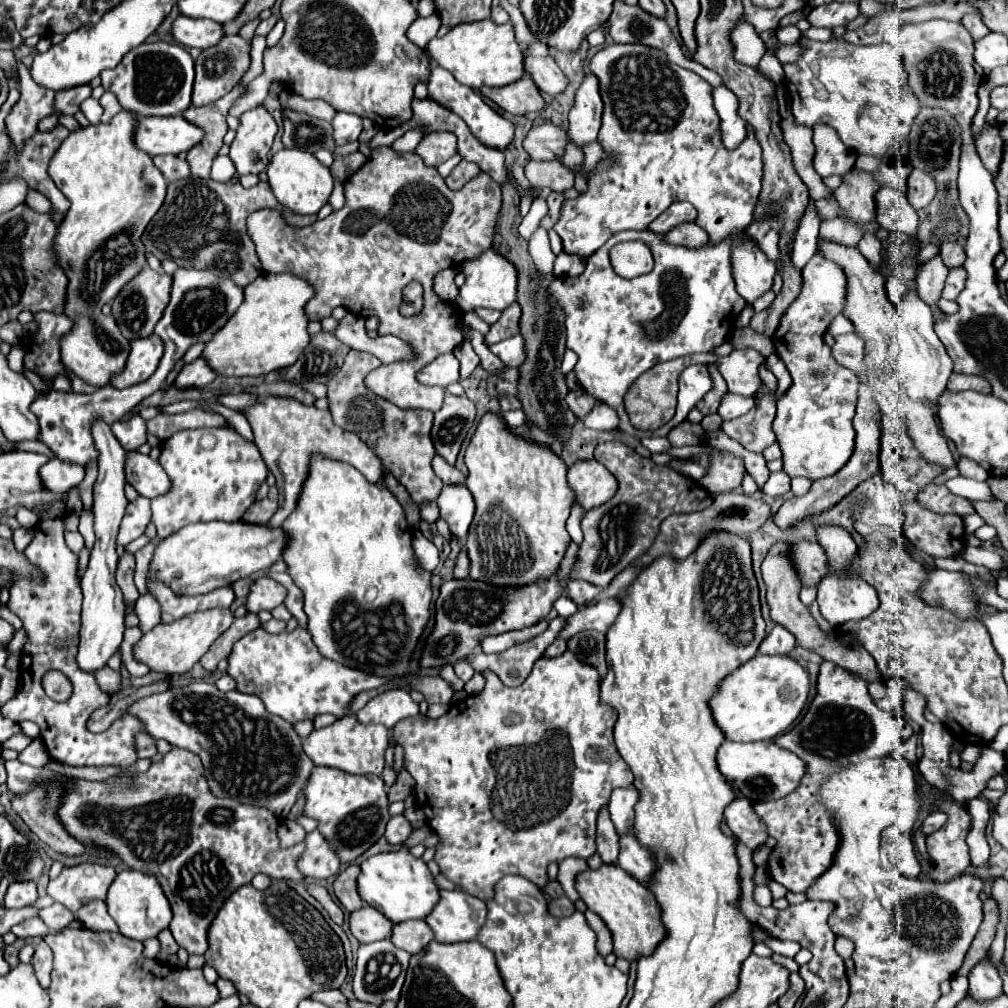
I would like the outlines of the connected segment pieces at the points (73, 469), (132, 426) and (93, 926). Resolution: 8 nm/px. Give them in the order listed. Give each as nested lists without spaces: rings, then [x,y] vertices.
[[[57,458],[49,460],[41,468],[41,478],[43,478],[45,488],[49,488],[51,492],[59,492],[59,494],[65,494],[69,488],[81,484],[83,476],[85,476],[85,468],[81,464],[61,462]]]
[[[133,414],[129,420],[119,420],[113,424],[113,434],[121,442],[127,452],[137,450],[141,444],[147,442],[147,428],[145,420],[139,414]]]
[[[93,900],[93,902],[85,904],[85,908],[81,908],[81,912],[77,914],[77,918],[89,930],[97,930],[97,932],[119,932],[115,920],[107,912],[107,904],[101,902],[101,900]]]

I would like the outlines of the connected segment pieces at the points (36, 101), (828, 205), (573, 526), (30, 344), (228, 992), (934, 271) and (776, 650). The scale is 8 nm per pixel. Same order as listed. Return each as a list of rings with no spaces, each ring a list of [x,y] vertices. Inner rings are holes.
[[[17,60],[17,70],[21,78],[21,98],[13,106],[11,114],[5,118],[7,134],[15,146],[15,152],[19,154],[23,150],[23,144],[35,134],[37,122],[45,116],[55,116],[55,92],[49,88],[39,86],[31,74],[29,68]]]
[[[831,194],[829,198],[825,198],[825,200],[819,200],[819,202],[815,202],[815,208],[817,208],[817,212],[819,212],[819,216],[823,218],[823,220],[829,220],[829,218],[837,218],[839,216],[839,204],[837,204],[837,200],[835,200],[835,196]]]
[[[573,506],[570,516],[566,522],[566,530],[571,536],[571,540],[579,545],[583,540],[583,533],[581,530],[581,520],[583,518],[583,510],[579,506]]]
[[[37,312],[35,314],[37,332],[21,340],[25,348],[25,366],[43,378],[51,378],[65,372],[59,360],[61,338],[73,328],[73,320],[65,314]]]
[[[219,978],[217,980],[217,988],[219,988],[219,992],[221,992],[221,996],[233,996],[234,994],[237,994],[241,999],[245,998],[243,1000],[242,1005],[249,1004],[249,1000],[247,1000],[246,996],[241,995],[237,990],[235,990],[235,986],[229,982],[229,980],[223,980],[223,978]]]
[[[933,256],[931,260],[927,260],[925,264],[921,264],[919,272],[917,272],[917,292],[919,292],[919,298],[931,306],[933,310],[933,316],[937,316],[939,308],[937,308],[937,300],[939,300],[939,294],[943,290],[943,284],[945,284],[945,278],[947,278],[947,272],[949,268],[943,264],[941,256]]]
[[[777,624],[769,632],[769,636],[761,642],[759,652],[763,652],[763,654],[789,654],[795,646],[797,646],[795,638],[783,626]]]

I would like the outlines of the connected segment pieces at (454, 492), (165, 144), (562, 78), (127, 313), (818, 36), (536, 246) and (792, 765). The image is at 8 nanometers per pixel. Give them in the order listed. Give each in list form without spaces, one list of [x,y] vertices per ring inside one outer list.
[[[465,484],[443,486],[437,498],[437,506],[441,518],[449,524],[451,534],[465,540],[465,532],[469,530],[469,524],[475,514],[475,502],[467,486]]]
[[[183,116],[141,118],[135,132],[135,144],[149,156],[177,156],[197,146],[203,140],[203,136],[205,130],[187,122]]]
[[[535,40],[523,54],[525,54],[525,72],[541,92],[557,96],[561,94],[561,90],[565,90],[567,76],[561,72],[555,58],[545,52],[545,44]]]
[[[145,266],[133,280],[129,280],[129,284],[125,284],[121,288],[121,292],[115,296],[115,300],[111,302],[113,308],[113,316],[121,326],[121,332],[127,340],[133,338],[145,338],[149,334],[153,334],[155,324],[161,320],[165,304],[169,304],[169,294],[171,294],[171,282],[173,276],[163,274],[163,272],[155,272],[149,266]]]
[[[809,28],[805,32],[805,36],[813,38],[813,40],[833,40],[833,30],[831,28]]]
[[[539,228],[533,238],[529,240],[529,254],[535,262],[535,268],[537,268],[537,276],[543,278],[547,274],[553,272],[553,262],[555,262],[555,254],[551,252],[551,246],[549,246],[549,236],[547,236],[547,230],[545,228]]]
[[[725,740],[725,744],[721,744],[717,752],[717,764],[721,768],[721,774],[727,776],[727,780],[733,784],[737,798],[745,796],[753,802],[783,798],[793,792],[793,788],[797,788],[801,784],[801,778],[805,776],[805,762],[793,752],[775,744],[775,740],[749,744]]]

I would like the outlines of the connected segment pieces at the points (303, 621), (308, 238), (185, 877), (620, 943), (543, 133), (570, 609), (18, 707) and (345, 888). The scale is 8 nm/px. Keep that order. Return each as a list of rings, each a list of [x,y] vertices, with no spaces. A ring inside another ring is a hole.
[[[269,572],[269,576],[287,588],[289,594],[287,594],[287,598],[285,598],[285,606],[287,606],[287,610],[291,612],[291,616],[297,620],[297,626],[307,628],[307,616],[305,616],[305,612],[303,612],[303,596],[301,596],[301,590],[297,590],[297,586],[289,580],[289,576],[287,576],[285,572],[281,572],[281,574]]]
[[[383,146],[383,148],[373,150],[371,156],[369,156],[369,160],[367,160],[355,174],[351,174],[351,176],[345,180],[345,206],[343,206],[341,210],[329,214],[329,216],[323,218],[323,220],[317,220],[317,222],[311,224],[311,226],[299,228],[299,226],[287,224],[287,222],[283,220],[283,216],[281,216],[279,210],[263,208],[263,210],[259,210],[259,212],[253,212],[253,214],[247,218],[247,230],[249,230],[249,236],[251,236],[253,244],[255,244],[255,248],[257,248],[257,254],[259,254],[259,260],[261,260],[265,272],[269,272],[269,274],[271,274],[271,272],[273,272],[273,274],[275,274],[275,272],[289,272],[289,274],[295,274],[295,276],[305,276],[309,282],[313,282],[313,286],[317,288],[317,296],[307,304],[307,312],[309,312],[309,318],[311,318],[311,320],[323,320],[323,318],[331,316],[333,308],[345,306],[345,308],[349,308],[349,312],[353,312],[353,314],[357,314],[357,316],[363,316],[363,318],[377,316],[379,322],[381,322],[381,324],[379,324],[379,334],[381,334],[381,336],[385,336],[385,334],[399,336],[403,342],[407,342],[407,344],[411,346],[411,350],[413,350],[413,354],[415,354],[413,360],[401,360],[401,362],[393,362],[393,364],[383,364],[383,366],[379,366],[377,370],[373,370],[373,372],[369,372],[369,374],[365,376],[365,378],[367,378],[367,380],[365,380],[365,386],[367,386],[373,394],[377,394],[379,398],[385,398],[385,400],[393,402],[393,404],[399,406],[399,408],[425,408],[425,410],[437,412],[437,408],[441,408],[441,404],[443,404],[443,396],[445,396],[443,390],[441,390],[441,388],[435,388],[435,386],[423,386],[423,384],[417,382],[415,376],[417,376],[417,372],[419,372],[423,366],[427,366],[427,364],[429,364],[431,360],[435,360],[439,354],[453,352],[455,346],[459,346],[459,344],[465,340],[465,336],[463,336],[463,330],[459,328],[461,318],[463,318],[461,312],[457,312],[457,316],[455,316],[455,306],[435,294],[435,290],[433,290],[433,278],[435,278],[437,272],[441,272],[441,270],[445,270],[445,268],[453,268],[455,264],[461,264],[463,260],[471,260],[471,258],[481,256],[481,252],[485,252],[485,250],[491,246],[493,230],[495,230],[495,224],[497,224],[497,216],[499,216],[501,206],[501,187],[496,182],[493,182],[493,178],[489,178],[485,172],[479,172],[479,174],[477,174],[473,180],[469,180],[461,190],[449,190],[447,184],[445,184],[445,180],[443,180],[441,174],[437,172],[437,168],[425,166],[423,160],[421,160],[415,152],[403,152],[403,154],[401,154],[401,152],[395,152],[395,150],[389,148],[389,146]],[[411,280],[421,282],[421,286],[423,286],[423,296],[425,296],[425,308],[423,308],[421,314],[417,314],[417,316],[413,316],[413,318],[403,318],[401,312],[399,312],[399,306],[401,306],[401,302],[403,302],[403,288],[405,288]]]
[[[173,746],[157,764],[151,764],[151,768],[145,774],[119,774],[115,778],[109,778],[105,782],[87,782],[87,780],[75,780],[73,786],[69,786],[69,792],[65,794],[65,804],[61,804],[61,820],[63,824],[69,828],[69,832],[73,832],[73,836],[77,836],[77,840],[83,840],[85,844],[85,836],[93,836],[93,840],[101,840],[101,844],[109,844],[109,848],[113,848],[113,852],[117,852],[117,856],[133,870],[141,870],[145,874],[153,874],[161,886],[163,892],[167,896],[167,900],[171,902],[173,908],[173,924],[169,926],[169,930],[173,932],[173,938],[177,940],[177,944],[181,948],[185,948],[189,954],[205,954],[207,950],[207,930],[211,926],[211,920],[215,918],[217,910],[221,908],[221,904],[225,902],[227,896],[231,896],[237,888],[249,884],[253,880],[255,874],[267,874],[273,880],[295,880],[295,884],[303,884],[307,880],[307,876],[301,874],[301,870],[297,868],[297,860],[301,858],[301,854],[305,852],[305,842],[295,844],[287,850],[279,848],[279,818],[265,806],[253,806],[253,804],[241,804],[237,800],[231,798],[217,798],[209,786],[207,786],[207,778],[203,772],[203,764],[201,760],[187,750],[181,750],[177,746]]]
[[[601,864],[597,870],[585,870],[577,874],[577,890],[589,910],[599,914],[613,934],[615,956],[637,960],[639,956],[649,956],[655,946],[665,938],[665,928],[661,924],[661,908],[641,882],[629,876],[619,864]]]
[[[553,124],[533,126],[523,140],[531,160],[555,160],[565,154],[565,130]]]
[[[561,596],[561,598],[555,602],[555,610],[557,610],[561,616],[571,616],[571,614],[577,612],[577,604],[575,604],[571,598]]]
[[[39,520],[33,528],[33,540],[25,548],[25,556],[33,564],[45,568],[45,584],[29,584],[29,580],[17,580],[11,586],[9,610],[19,616],[27,630],[27,644],[21,652],[21,688],[7,704],[1,706],[5,718],[11,720],[33,720],[41,728],[41,738],[51,758],[69,766],[129,766],[137,760],[133,736],[141,732],[139,720],[131,716],[117,718],[107,732],[93,734],[87,730],[87,720],[93,710],[109,702],[109,694],[97,688],[91,674],[83,672],[77,662],[77,632],[81,628],[81,588],[77,580],[77,556],[65,544],[65,522],[63,520]],[[49,668],[61,670],[73,684],[73,694],[65,702],[51,700],[43,690],[43,676]]]
[[[349,864],[335,880],[335,894],[337,898],[341,900],[341,904],[353,912],[353,910],[359,910],[365,906],[363,898],[359,896],[357,892],[357,876],[361,874],[361,868],[359,864]]]

